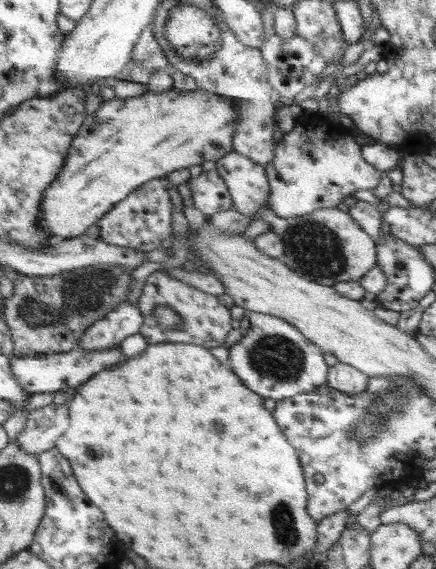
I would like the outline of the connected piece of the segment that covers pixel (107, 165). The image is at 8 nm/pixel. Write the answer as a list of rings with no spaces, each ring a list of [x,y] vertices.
[[[173,88],[165,94],[147,92],[137,98],[115,98],[103,102],[101,108],[87,118],[81,134],[77,134],[73,140],[69,162],[65,164],[63,174],[59,174],[57,182],[53,182],[53,186],[47,190],[41,226],[59,236],[81,238],[93,224],[105,218],[113,206],[129,198],[129,194],[147,182],[163,180],[175,170],[189,170],[191,166],[199,168],[203,162],[219,162],[235,150],[235,134],[241,122],[241,114],[243,108],[239,102],[199,88],[193,92],[179,92]]]

